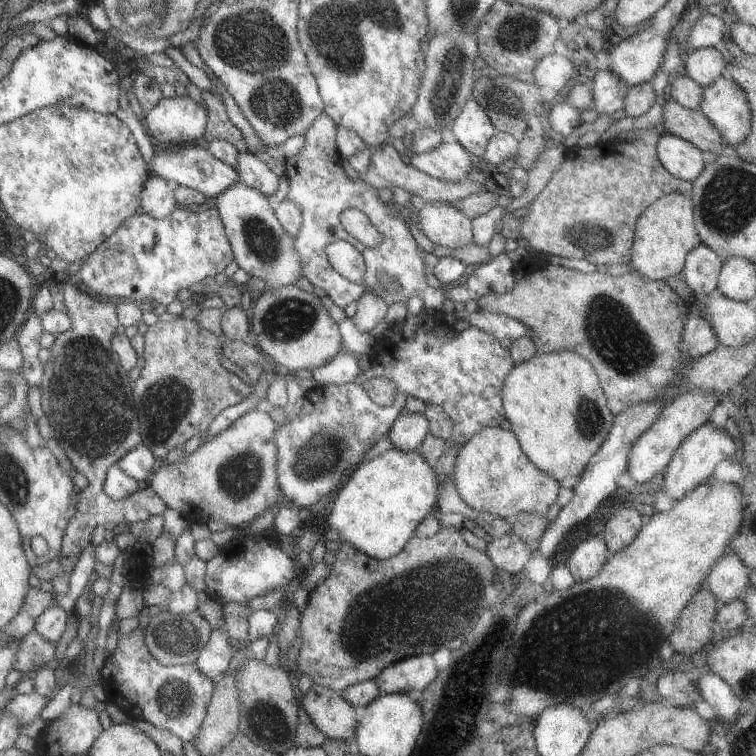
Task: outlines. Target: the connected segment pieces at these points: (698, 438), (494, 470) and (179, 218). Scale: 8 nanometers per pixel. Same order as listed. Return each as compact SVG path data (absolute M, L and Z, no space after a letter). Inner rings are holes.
M709 422L695 429L691 434L681 441L677 446L667 466L662 470L663 482L657 487L667 497L675 502L681 500L688 492L691 492L697 485L705 483L711 476L717 462L723 459L730 459L735 452L735 446L723 429L711 430Z
M484 426L469 437L456 452L452 483L465 505L479 513L489 513L510 523L519 513L544 515L556 501L558 482L537 470L523 454L511 430Z
M179 207L160 219L145 213L128 216L84 258L72 280L81 292L101 300L123 300L138 304L155 302L165 306L175 299L180 288L187 288L202 278L222 273L231 261L232 252L216 208L195 212L191 207ZM107 250L131 254L133 272L127 276L127 280L117 280L115 274L109 274L109 270L103 268Z

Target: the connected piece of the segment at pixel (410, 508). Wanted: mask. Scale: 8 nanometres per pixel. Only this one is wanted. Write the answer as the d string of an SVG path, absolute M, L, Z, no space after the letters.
M399 413L396 421L390 426L386 436L392 448L386 452L354 467L331 496L329 515L325 516L329 529L337 531L341 542L346 542L369 555L371 558L384 559L397 554L398 550L413 536L414 528L427 514L435 511L438 495L438 480L432 466L416 451L416 446L428 433L427 419L423 413Z

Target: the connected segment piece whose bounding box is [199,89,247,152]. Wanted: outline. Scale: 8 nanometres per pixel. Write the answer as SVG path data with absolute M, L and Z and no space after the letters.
M199 90L205 106L208 109L207 121L204 126L202 139L204 145L212 140L225 141L234 146L238 152L247 151L243 134L227 119L225 108L219 94L213 95L207 90Z

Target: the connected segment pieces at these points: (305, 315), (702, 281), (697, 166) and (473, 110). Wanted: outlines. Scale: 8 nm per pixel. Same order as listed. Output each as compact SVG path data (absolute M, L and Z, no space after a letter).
M283 285L274 289L265 288L257 300L251 303L248 312L241 309L239 305L235 305L224 309L220 318L222 335L234 341L248 342L249 324L255 333L259 351L267 354L280 371L293 372L293 374L301 369L312 371L329 362L329 359L333 358L341 348L338 324L333 322L328 310L321 305L321 301L316 295L305 292L296 285Z
M700 242L686 254L680 274L695 296L707 297L716 288L722 263L719 256Z
M671 133L658 136L655 152L661 166L682 181L692 181L705 166L702 150Z
M469 98L461 107L450 124L450 131L457 141L470 155L477 159L485 150L489 138L495 132L485 111L473 98Z

